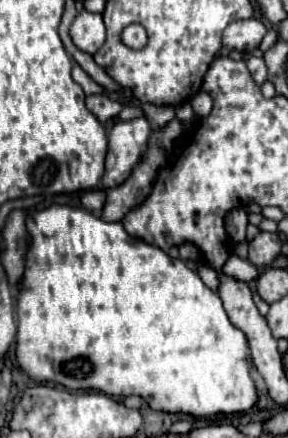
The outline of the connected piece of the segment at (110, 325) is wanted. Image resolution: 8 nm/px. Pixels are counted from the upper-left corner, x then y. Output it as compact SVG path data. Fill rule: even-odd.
M52 205L42 211L32 211L28 213L26 225L32 235L32 247L26 257L26 271L24 271L24 279L22 279L22 287L18 295L18 307L16 307L16 315L18 315L16 361L32 379L58 383L72 391L96 389L96 391L102 391L106 395L116 395L116 397L138 395L156 411L186 413L194 417L248 411L250 407L258 403L256 383L252 379L250 347L248 347L246 335L230 323L218 293L206 287L204 281L198 277L198 273L188 269L182 259L170 259L162 249L156 249L154 245L144 245L144 241L136 241L124 231L122 223L106 223L84 209L72 209L66 205Z

